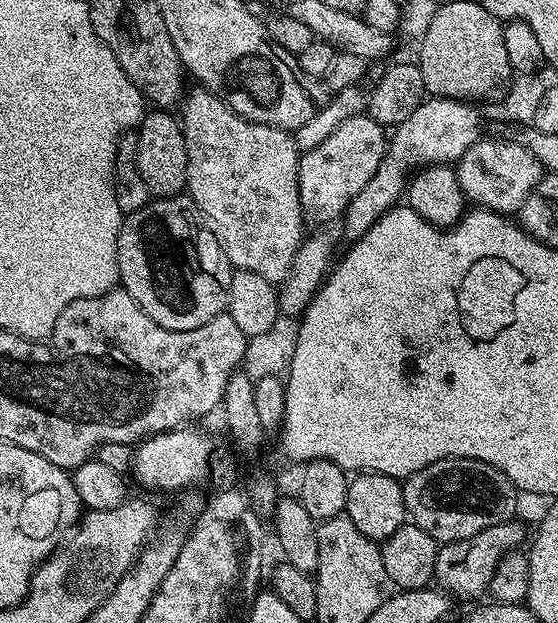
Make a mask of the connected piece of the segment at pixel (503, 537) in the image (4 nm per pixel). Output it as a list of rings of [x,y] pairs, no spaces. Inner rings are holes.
[[[519,520],[492,524],[492,528],[484,528],[484,532],[476,532],[476,536],[468,536],[468,540],[443,542],[439,545],[434,569],[434,582],[437,589],[458,598],[478,598],[485,595],[490,588],[492,572],[496,572],[498,559],[503,554],[517,550],[527,541],[528,530]]]

